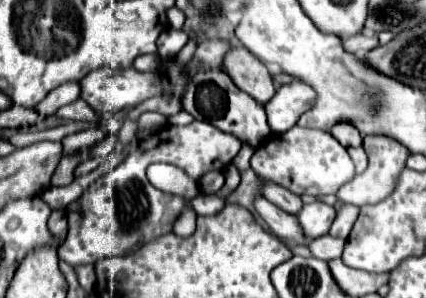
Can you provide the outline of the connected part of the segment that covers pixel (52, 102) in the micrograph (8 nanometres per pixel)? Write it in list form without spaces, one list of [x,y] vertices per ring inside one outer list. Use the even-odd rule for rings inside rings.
[[[66,82],[58,88],[54,88],[46,98],[44,102],[40,102],[36,106],[36,110],[44,116],[52,116],[60,106],[68,104],[68,102],[74,102],[80,98],[80,84],[78,82]]]

